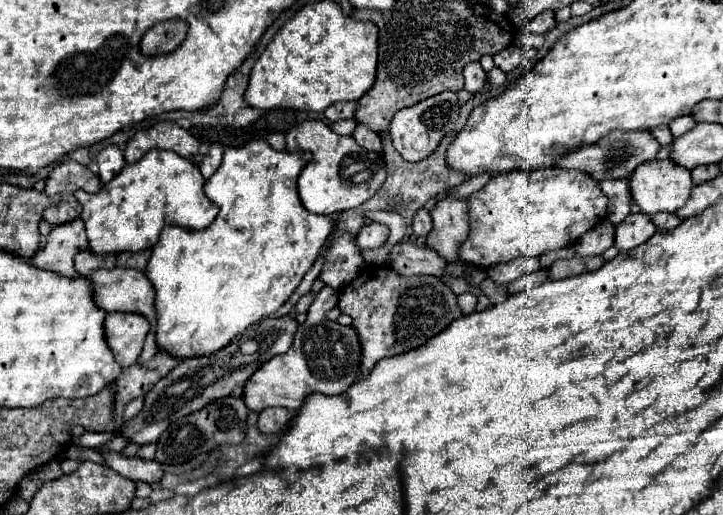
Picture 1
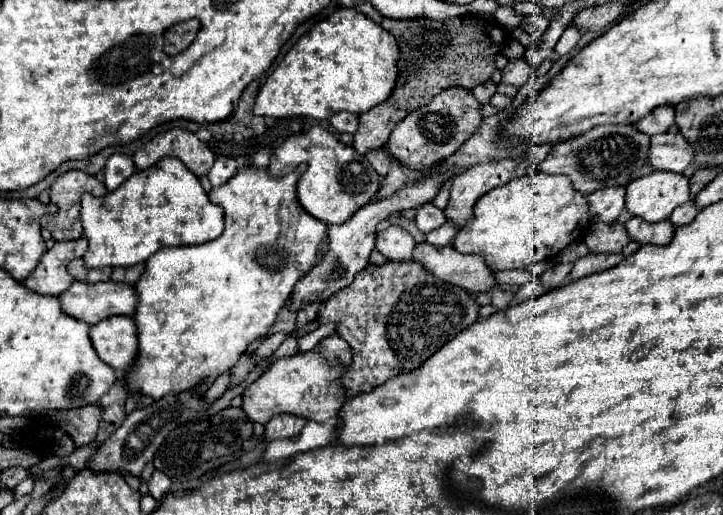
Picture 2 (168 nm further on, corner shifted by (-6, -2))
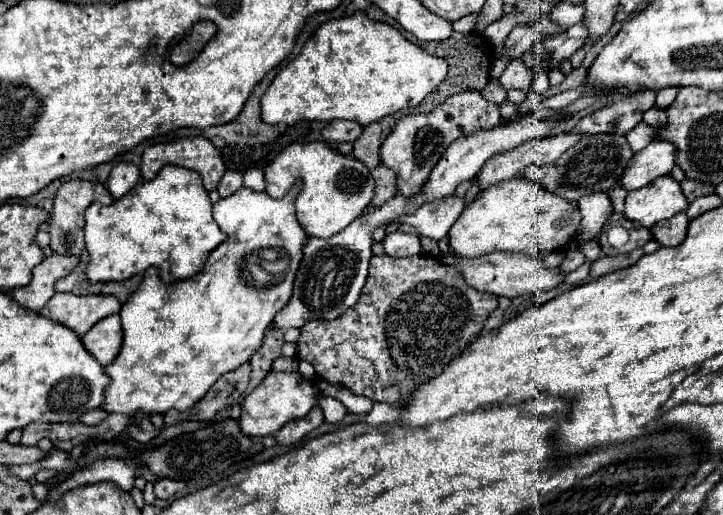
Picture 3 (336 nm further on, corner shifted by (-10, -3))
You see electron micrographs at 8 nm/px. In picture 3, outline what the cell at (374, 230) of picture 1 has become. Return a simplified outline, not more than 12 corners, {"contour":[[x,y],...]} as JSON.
{"contour":[[388,233],[382,245],[390,257],[420,253],[420,237]]}

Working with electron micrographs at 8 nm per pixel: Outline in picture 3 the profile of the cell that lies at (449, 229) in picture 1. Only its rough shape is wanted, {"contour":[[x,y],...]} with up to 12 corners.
{"contour":[[582,135],[526,141],[482,167],[482,191],[556,161]]}

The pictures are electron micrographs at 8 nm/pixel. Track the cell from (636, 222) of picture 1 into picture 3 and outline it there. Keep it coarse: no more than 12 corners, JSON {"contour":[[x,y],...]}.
{"contour":[[686,213],[652,227],[662,247],[676,247],[686,237]]}

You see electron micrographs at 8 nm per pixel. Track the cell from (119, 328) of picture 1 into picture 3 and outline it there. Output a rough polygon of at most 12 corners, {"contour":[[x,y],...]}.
{"contour":[[120,317],[98,321],[82,343],[106,367],[118,357]]}

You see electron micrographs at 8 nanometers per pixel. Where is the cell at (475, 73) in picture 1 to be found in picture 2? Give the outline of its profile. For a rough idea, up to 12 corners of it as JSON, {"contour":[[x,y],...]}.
{"contour":[[492,80],[472,90],[480,104],[488,104],[496,94]]}

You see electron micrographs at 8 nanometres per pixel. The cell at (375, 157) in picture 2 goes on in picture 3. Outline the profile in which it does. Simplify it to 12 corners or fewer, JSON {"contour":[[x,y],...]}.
{"contour":[[376,165],[372,177],[376,195],[370,203],[380,207],[396,195],[396,177],[386,165]]}

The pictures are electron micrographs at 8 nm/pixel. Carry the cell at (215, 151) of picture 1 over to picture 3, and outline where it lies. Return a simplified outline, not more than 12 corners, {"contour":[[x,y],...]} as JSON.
{"contour":[[228,169],[220,179],[220,197],[236,193],[244,183],[238,171]]}

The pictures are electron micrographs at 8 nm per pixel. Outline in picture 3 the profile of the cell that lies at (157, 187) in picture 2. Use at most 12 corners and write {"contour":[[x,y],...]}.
{"contour":[[166,165],[86,209],[92,283],[192,277],[226,239],[200,175]]}

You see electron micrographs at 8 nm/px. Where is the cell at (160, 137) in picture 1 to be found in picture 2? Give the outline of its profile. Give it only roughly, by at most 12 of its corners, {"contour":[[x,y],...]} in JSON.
{"contour":[[172,128],[134,154],[138,170],[172,156],[196,176],[214,164],[196,134]]}

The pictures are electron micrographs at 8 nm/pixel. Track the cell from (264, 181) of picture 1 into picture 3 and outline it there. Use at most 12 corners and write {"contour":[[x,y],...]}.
{"contour":[[248,187],[202,271],[120,311],[108,413],[186,411],[262,347],[308,239]]}

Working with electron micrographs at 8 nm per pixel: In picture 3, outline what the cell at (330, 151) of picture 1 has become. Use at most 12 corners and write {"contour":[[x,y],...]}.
{"contour":[[326,141],[288,145],[264,169],[266,193],[296,179],[298,219],[330,237],[370,205],[362,161]]}

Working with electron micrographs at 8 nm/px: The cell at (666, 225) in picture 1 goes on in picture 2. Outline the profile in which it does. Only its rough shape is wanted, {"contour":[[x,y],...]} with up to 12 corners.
{"contour":[[694,200],[678,206],[670,222],[676,226],[690,224],[700,212]]}

